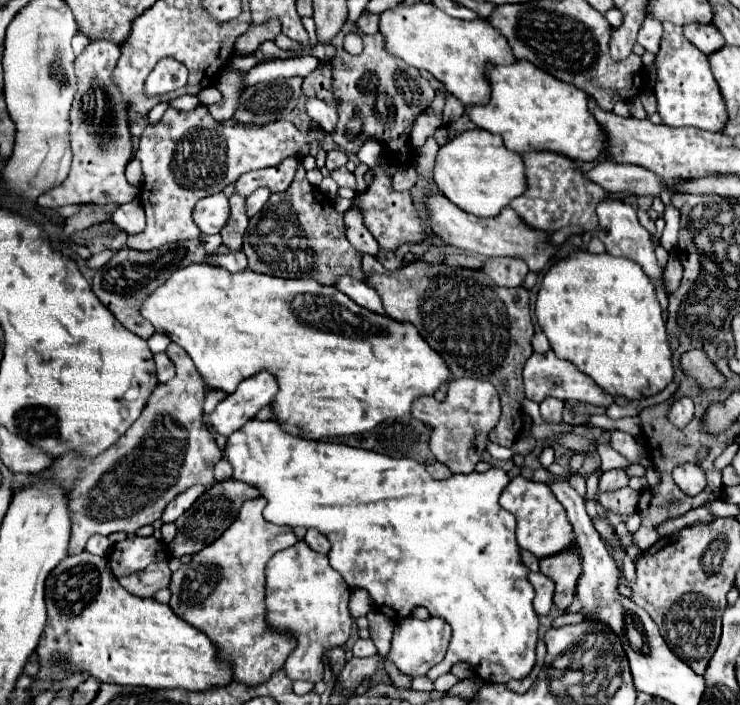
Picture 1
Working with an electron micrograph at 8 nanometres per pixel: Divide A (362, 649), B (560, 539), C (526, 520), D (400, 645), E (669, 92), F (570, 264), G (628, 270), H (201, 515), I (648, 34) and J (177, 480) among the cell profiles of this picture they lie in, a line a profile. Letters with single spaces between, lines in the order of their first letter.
A
B C
D
E
F G
H
I
J

